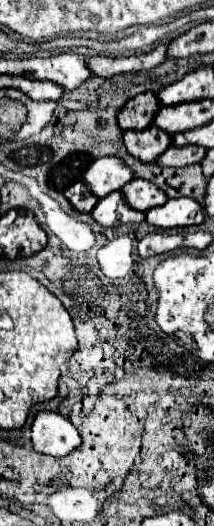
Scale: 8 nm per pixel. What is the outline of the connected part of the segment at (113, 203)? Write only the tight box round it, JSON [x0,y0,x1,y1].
[92,191,146,227]

